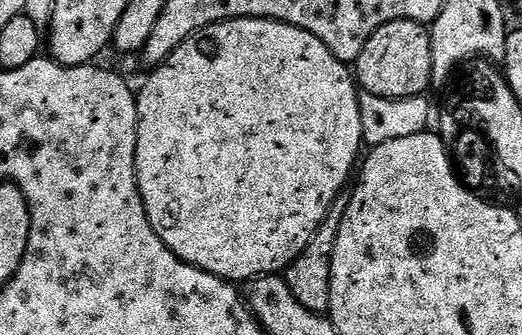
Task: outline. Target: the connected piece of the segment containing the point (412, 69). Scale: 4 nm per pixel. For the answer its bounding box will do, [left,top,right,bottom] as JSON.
[356,20,432,100]

